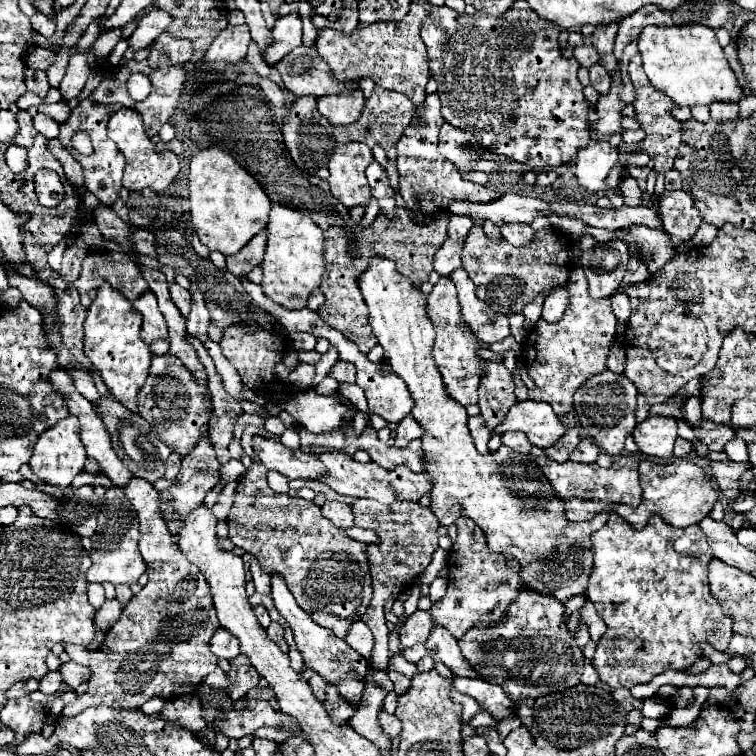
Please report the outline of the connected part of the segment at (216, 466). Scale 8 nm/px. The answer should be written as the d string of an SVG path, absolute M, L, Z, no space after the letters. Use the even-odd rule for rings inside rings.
M202 437L198 447L194 447L194 451L190 451L190 455L186 455L186 459L182 459L180 473L174 479L174 487L160 491L160 507L158 509L162 511L162 519L166 519L168 531L174 537L178 537L178 523L182 523L182 519L186 519L186 515L190 515L190 511L194 511L194 507L200 507L204 503L206 493L210 489L214 489L218 481L220 481L220 463L216 459L216 453L214 453L214 447L210 445L210 441L206 437Z

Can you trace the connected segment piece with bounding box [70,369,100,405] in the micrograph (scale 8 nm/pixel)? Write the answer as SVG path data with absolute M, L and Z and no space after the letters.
M70 369L70 375L72 375L74 381L76 381L76 389L78 389L90 403L98 405L100 395L98 395L98 391L96 391L96 387L94 387L94 379L92 379L90 375L86 375L84 369L80 369L80 373L78 373L78 369Z

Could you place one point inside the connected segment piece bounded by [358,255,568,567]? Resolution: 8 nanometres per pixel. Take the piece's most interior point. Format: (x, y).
(518, 511)

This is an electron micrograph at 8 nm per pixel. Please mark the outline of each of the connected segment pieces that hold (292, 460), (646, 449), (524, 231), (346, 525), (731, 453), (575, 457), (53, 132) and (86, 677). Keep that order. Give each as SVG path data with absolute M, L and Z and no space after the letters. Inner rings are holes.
M260 435L254 437L252 445L254 445L254 453L260 457L266 469L278 471L288 479L318 481L322 475L326 475L326 467L316 455L304 453L300 449L296 451L286 449L282 443L274 439L264 439Z
M650 415L646 421L634 427L632 437L642 455L672 459L674 441L678 437L676 431L678 431L676 419L662 417L662 415Z
M510 223L510 225L500 227L500 231L502 231L502 237L514 247L522 247L530 243L530 239L534 239L534 229L524 223Z
M326 501L326 505L322 507L322 515L326 519L330 519L334 523L334 527L338 529L350 529L354 527L354 515L352 515L352 507L340 501Z
M734 437L726 443L724 447L726 455L730 461L736 461L736 463L746 463L748 461L748 451L746 451L746 443L740 439L740 437Z
M582 439L580 445L570 453L570 461L574 463L596 463L596 457L600 453L600 447L590 439Z
M38 115L38 117L34 117L34 127L46 137L46 139L56 139L58 137L58 131L60 131L60 123L58 121L54 121L52 117L48 117L48 115Z
M74 661L64 663L64 665L62 665L62 669L60 669L60 673L62 673L64 685L66 685L68 689L76 689L80 683L90 681L90 675L92 675L88 667L78 665L78 663L74 663Z

